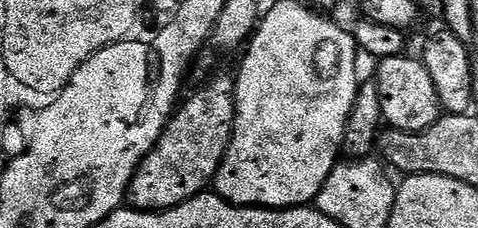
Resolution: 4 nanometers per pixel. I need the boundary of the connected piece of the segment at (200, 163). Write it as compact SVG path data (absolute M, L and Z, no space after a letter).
M232 73L217 74L206 86L201 86L189 99L182 101L173 111L172 118L165 123L165 131L157 138L157 143L149 147L147 156L137 165L127 191L127 202L134 210L170 210L212 187L217 169L229 147L233 135L233 125L237 115L235 78Z

